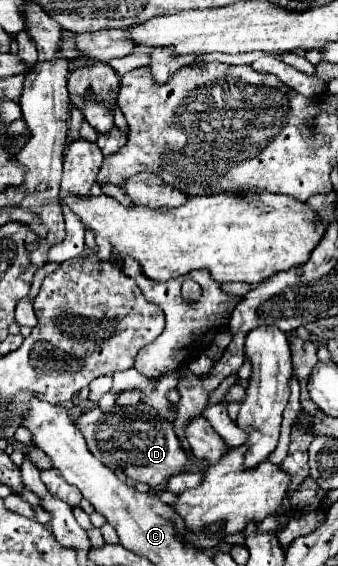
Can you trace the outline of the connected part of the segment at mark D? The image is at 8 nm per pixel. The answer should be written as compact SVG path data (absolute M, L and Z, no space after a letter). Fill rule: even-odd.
M146 403L130 405L130 407L112 407L110 411L102 411L100 407L82 413L76 423L78 431L82 431L90 453L100 459L112 471L124 471L134 481L148 483L150 487L160 485L164 479L172 475L180 475L184 471L196 471L206 467L204 461L196 461L186 455L180 447L178 437L174 435L172 423L166 419L156 419L158 411L154 411ZM198 465L198 467L196 467Z

